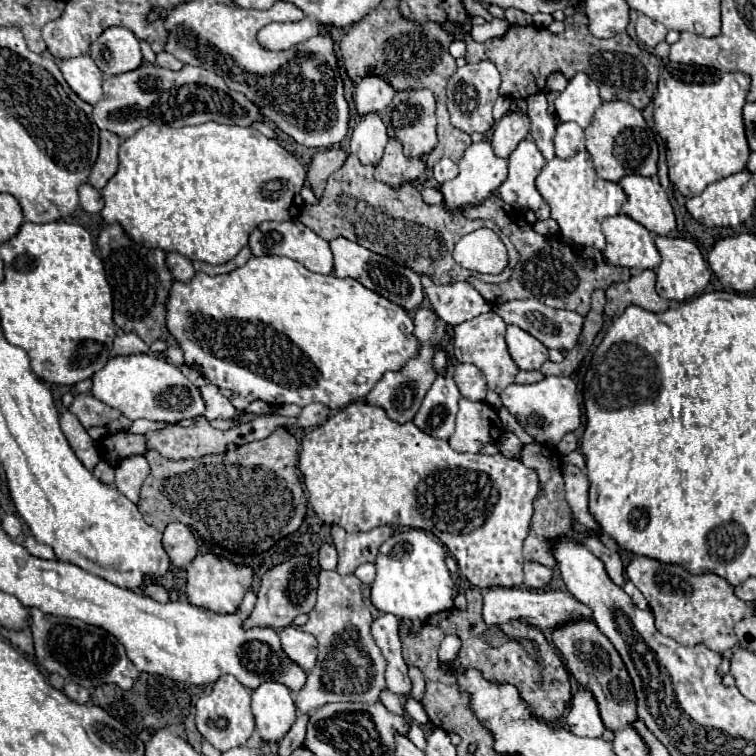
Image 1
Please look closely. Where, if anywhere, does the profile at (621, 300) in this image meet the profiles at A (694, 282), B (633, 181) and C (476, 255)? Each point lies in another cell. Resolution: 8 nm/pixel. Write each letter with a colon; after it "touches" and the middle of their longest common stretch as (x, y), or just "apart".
A: touches (658, 292)
B: apart
C: apart

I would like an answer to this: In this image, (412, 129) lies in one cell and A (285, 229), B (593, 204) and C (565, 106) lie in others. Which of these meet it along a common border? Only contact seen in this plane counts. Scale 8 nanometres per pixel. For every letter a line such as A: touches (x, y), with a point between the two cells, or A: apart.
A: apart
B: apart
C: apart

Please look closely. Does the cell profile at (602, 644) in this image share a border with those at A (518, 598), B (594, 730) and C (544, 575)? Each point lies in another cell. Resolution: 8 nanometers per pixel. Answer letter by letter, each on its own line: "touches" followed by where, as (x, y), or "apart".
A: touches (569, 620)
B: touches (597, 707)
C: apart

